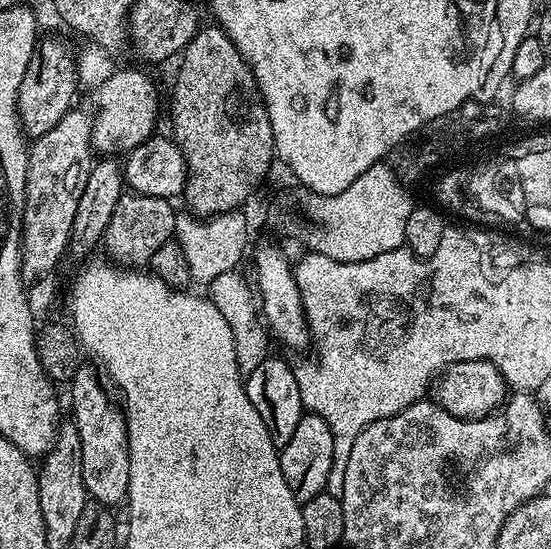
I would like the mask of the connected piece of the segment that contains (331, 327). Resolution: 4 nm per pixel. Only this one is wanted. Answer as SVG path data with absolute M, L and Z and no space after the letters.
M451 229L445 230L442 241L438 241L438 249L425 259L419 259L417 255L404 247L394 249L392 252L381 253L372 260L361 263L343 263L331 260L330 257L315 253L307 253L300 259L300 264L294 267L297 279L298 291L301 293L301 301L304 306L305 317L308 319L308 331L311 342L316 343L316 368L313 371L296 371L296 384L300 390L300 402L311 414L322 417L326 425L330 425L330 433L334 437L334 461L330 469L330 477L326 491L335 496L342 493L344 484L344 470L346 461L350 457L352 443L358 437L363 427L370 426L374 421L396 415L402 409L421 402L429 390L430 384L441 371L445 371L450 365L456 363L456 234Z

